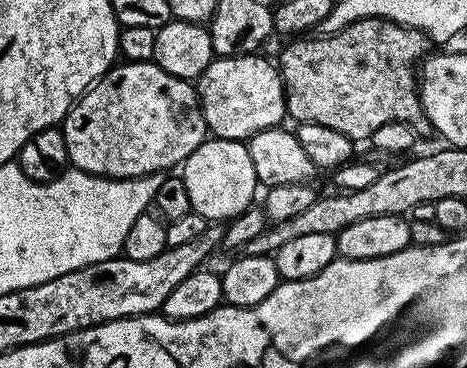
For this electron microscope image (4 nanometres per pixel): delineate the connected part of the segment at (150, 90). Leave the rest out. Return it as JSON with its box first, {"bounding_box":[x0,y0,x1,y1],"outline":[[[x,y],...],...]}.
{"bounding_box":[60,62,208,180],"outline":[[[122,62],[105,72],[74,101],[60,127],[68,146],[70,164],[79,172],[109,176],[112,180],[131,180],[133,176],[177,169],[208,136],[195,85],[160,70],[153,62]]]}

